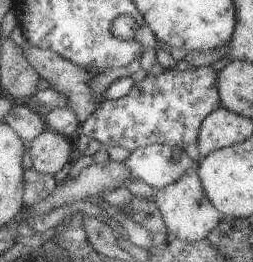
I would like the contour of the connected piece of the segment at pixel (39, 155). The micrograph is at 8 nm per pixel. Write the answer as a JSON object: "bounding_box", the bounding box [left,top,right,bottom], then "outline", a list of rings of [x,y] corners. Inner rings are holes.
{"bounding_box":[28,128,73,176],"outline":[[[46,128],[30,141],[28,154],[37,173],[54,176],[65,163],[73,160],[73,141]]]}

